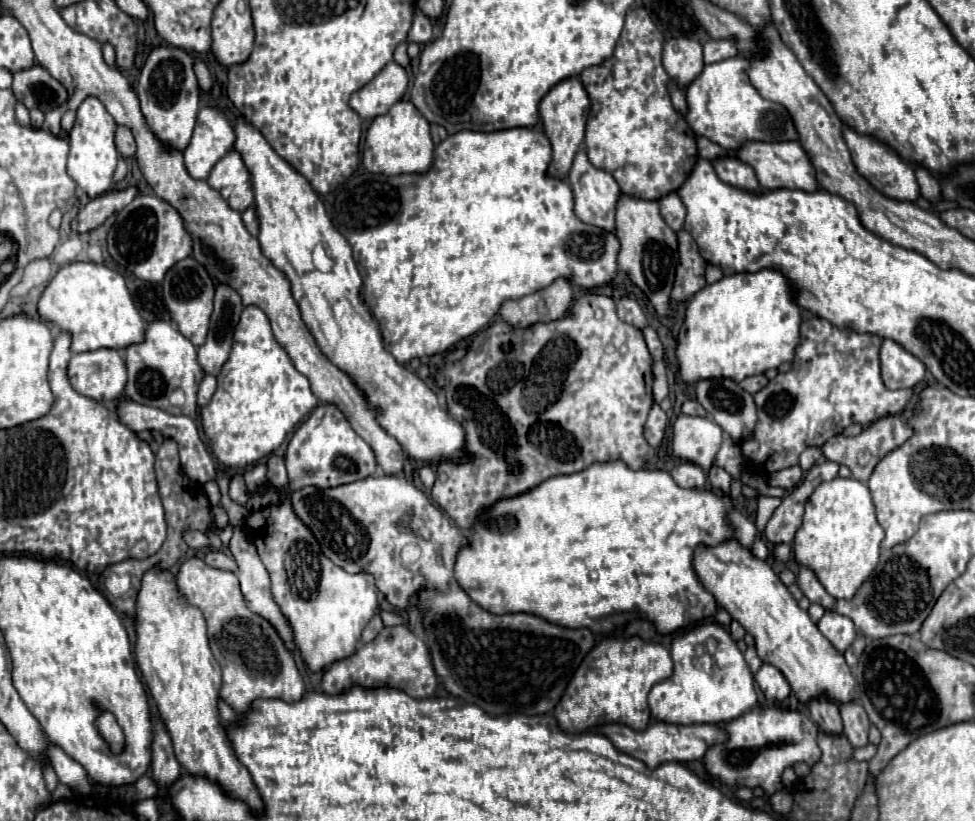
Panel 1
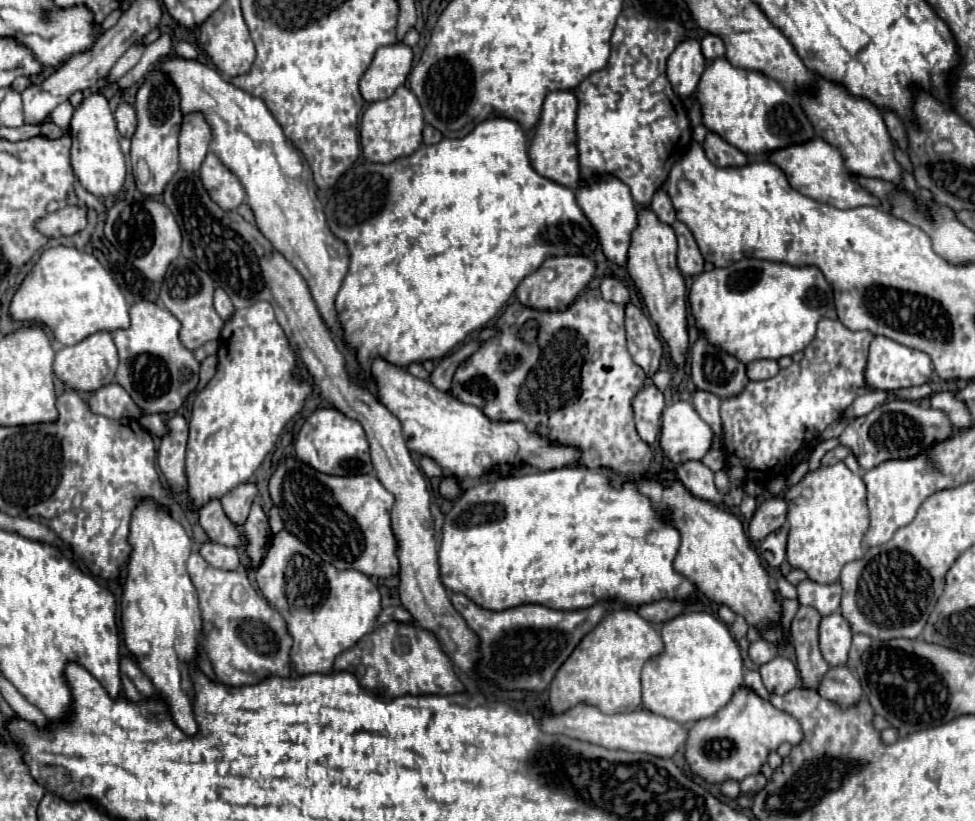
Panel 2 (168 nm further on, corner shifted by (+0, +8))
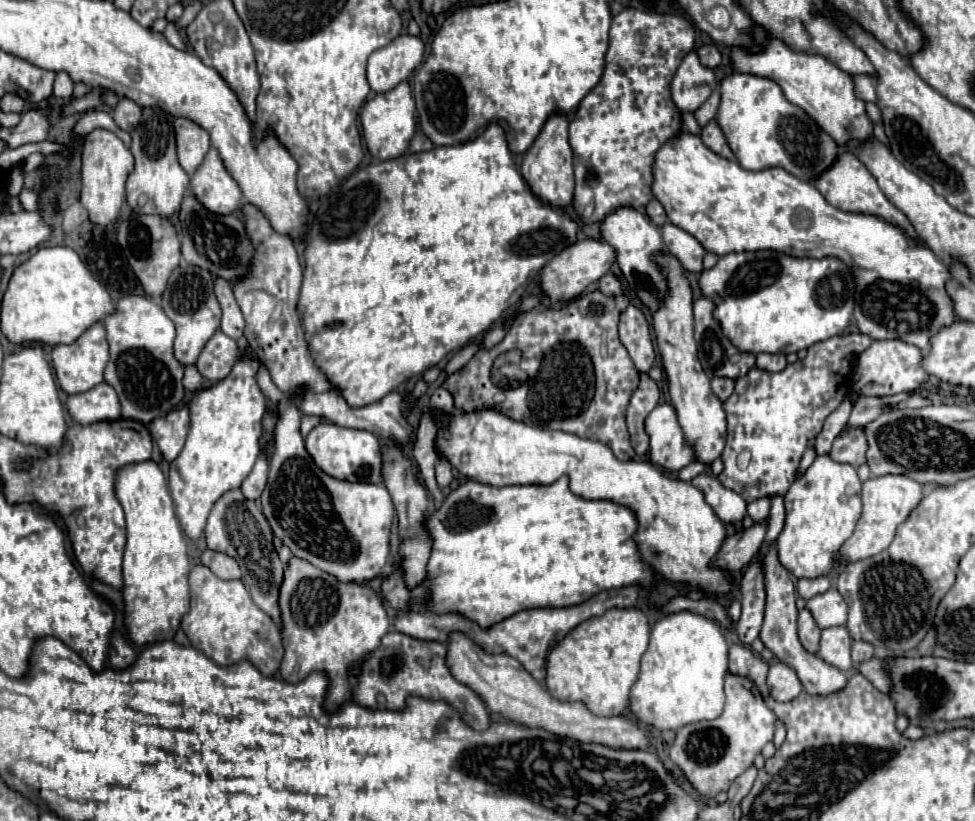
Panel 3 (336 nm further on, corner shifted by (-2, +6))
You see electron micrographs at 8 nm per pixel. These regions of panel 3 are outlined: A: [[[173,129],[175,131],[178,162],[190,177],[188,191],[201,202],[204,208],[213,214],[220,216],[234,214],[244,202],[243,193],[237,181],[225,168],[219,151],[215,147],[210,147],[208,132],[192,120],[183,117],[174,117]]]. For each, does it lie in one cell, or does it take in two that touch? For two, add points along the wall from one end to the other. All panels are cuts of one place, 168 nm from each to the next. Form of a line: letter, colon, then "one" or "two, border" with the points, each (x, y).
A: two, border (210, 147), (200, 162), (190, 177)

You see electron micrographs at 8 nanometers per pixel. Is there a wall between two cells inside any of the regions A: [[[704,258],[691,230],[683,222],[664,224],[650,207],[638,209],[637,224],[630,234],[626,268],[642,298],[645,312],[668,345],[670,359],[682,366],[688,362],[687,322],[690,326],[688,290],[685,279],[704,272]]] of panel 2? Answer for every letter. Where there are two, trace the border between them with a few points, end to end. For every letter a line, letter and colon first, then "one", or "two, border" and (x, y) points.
A: two, border (672, 225), (671, 227), (677, 242), (676, 264), (684, 277)

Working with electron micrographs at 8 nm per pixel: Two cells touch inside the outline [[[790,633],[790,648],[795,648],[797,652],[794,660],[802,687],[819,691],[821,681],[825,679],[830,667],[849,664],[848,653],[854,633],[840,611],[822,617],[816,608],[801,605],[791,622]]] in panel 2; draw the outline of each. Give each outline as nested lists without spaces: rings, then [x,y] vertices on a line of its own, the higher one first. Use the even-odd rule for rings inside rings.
[[[801,605],[790,625],[790,648],[795,648],[795,652],[797,652],[797,658],[794,656],[794,660],[798,676],[800,676],[799,684],[804,688],[816,691],[819,691],[821,681],[825,679],[830,669],[830,665],[823,659],[823,655],[821,655],[818,643],[818,628],[821,617],[816,608]]]
[[[840,611],[821,617],[818,643],[821,655],[830,667],[849,664],[848,653],[853,635],[850,624]]]

